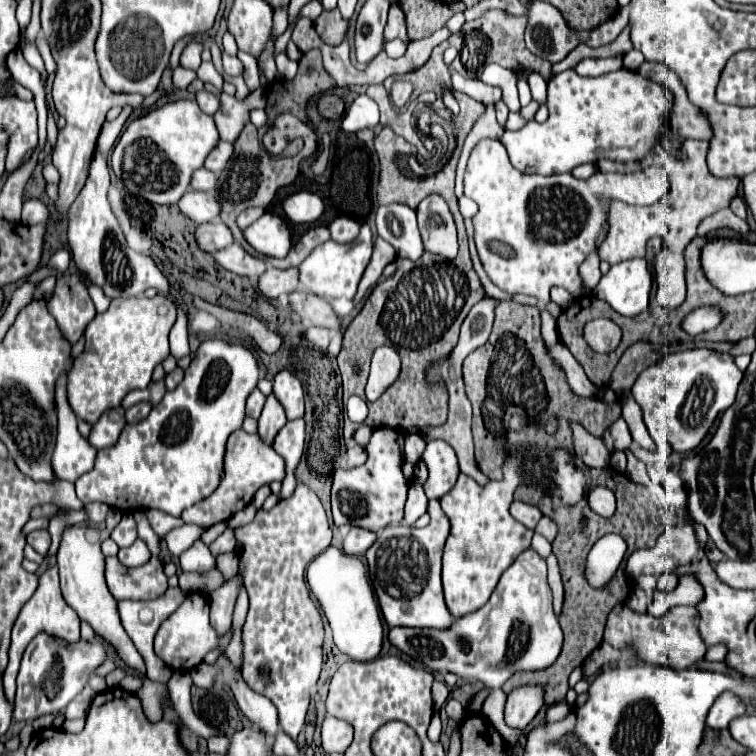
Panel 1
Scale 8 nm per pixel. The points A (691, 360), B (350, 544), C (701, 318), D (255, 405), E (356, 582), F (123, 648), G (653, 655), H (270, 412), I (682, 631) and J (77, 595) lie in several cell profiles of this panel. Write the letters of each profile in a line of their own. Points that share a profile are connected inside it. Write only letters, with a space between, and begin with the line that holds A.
A
B
C
D
E
F J
G I
H

